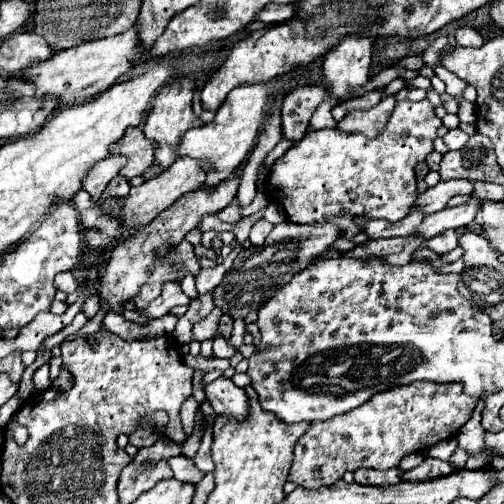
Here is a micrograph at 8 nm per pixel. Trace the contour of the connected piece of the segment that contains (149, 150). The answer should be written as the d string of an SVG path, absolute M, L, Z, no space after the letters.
M127 127L125 135L111 145L109 155L127 157L127 165L119 171L121 177L131 179L135 175L143 175L153 163L153 143L145 137L141 127Z

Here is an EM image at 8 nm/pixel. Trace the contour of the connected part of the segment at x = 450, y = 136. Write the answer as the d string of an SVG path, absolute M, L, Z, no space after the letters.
M449 129L449 133L443 137L443 141L449 149L461 149L467 143L467 139L469 139L469 135L465 135L461 129Z

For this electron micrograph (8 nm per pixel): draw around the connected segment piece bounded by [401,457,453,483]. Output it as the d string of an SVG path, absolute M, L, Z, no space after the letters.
M425 457L421 465L417 465L415 469L403 473L403 481L409 481L409 483L421 483L421 481L431 481L431 479L437 479L437 477L445 477L453 471L453 467L447 463L447 461L441 461L441 459L433 459L433 457Z

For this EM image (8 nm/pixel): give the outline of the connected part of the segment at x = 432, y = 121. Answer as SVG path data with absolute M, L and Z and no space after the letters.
M425 99L419 103L399 101L391 119L387 121L383 133L377 139L367 139L365 135L347 135L337 129L319 129L305 135L295 147L291 147L281 159L271 165L271 171L265 179L267 197L273 203L283 205L287 221L299 225L325 225L333 223L339 227L341 237L355 237L361 233L359 225L355 225L357 217L373 217L387 219L391 223L401 221L413 207L417 197L417 177L415 165L425 161L427 153L433 151L433 139L437 137L437 129L441 127L441 119L435 115L433 105Z

